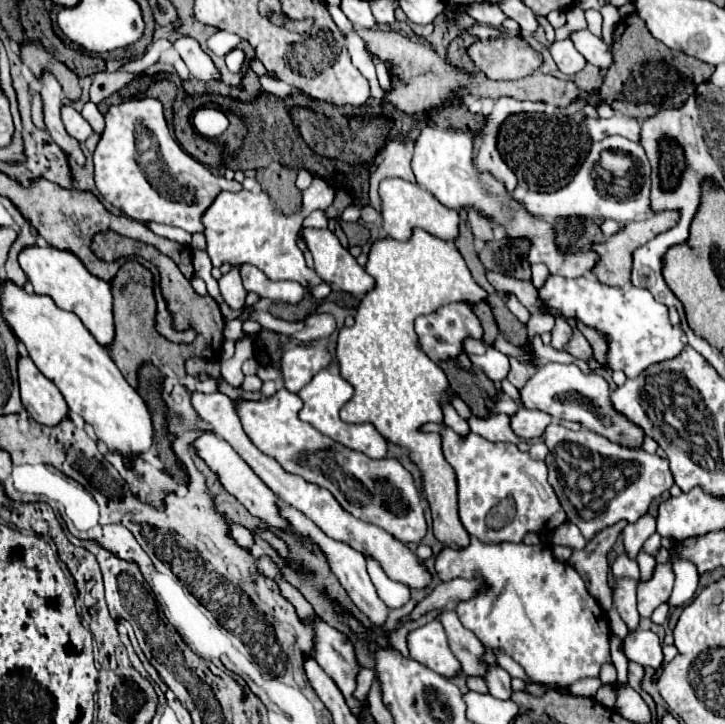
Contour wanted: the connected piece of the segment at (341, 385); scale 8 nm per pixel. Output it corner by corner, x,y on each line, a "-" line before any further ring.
321,369
297,395
303,399
303,409
299,411
301,421
313,425
319,433
331,437
343,447
359,451
371,459
383,459
387,455
387,441
371,423
345,423
339,417
341,405
353,397
353,387
341,377
341,373
337,373
335,369

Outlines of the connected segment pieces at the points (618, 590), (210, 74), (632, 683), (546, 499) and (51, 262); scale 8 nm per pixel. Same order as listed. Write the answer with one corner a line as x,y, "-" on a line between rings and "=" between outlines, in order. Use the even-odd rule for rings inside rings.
621,579
615,585
615,607
629,629
637,629
639,623
639,613
635,607
635,585
637,581
631,579
=
179,37
173,45
181,59
185,61
185,65
189,67
189,73
195,73
197,79
215,79
217,73
213,61
193,37
=
629,663
629,687
633,687
637,693
641,693
641,679
643,679
643,667
637,663
=
427,423
421,427
425,433
439,433
443,441
443,455
447,463
455,469
457,491
459,491
459,519
463,527
485,543
513,541
519,543
527,531
547,533
557,525
567,521
555,491
547,481
547,465
545,461
531,459
529,453
519,451
515,443
491,443
475,433
457,435
445,423
-
507,495
517,503
517,515
503,529
489,529
485,517
493,505
497,505
=
23,247
19,253
19,265
33,283
35,293
49,295
57,307
75,313
81,323
91,331
91,335
107,347
113,341
113,311
111,311
111,289
109,283
91,275
85,265
75,257
75,253
57,247

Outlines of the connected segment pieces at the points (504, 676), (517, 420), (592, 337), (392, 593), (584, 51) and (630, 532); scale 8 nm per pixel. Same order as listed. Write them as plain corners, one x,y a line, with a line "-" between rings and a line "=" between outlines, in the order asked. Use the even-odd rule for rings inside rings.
487,665
483,681
485,681
485,685
487,685
487,689
493,697
509,699
509,695
511,695
511,677
503,667
=
517,409
517,413
513,413
509,419
513,433
521,439
539,439
545,427
551,423
551,417
537,409
=
578,322
577,326
579,330
582,332
584,337
587,339
589,344
592,346
594,352
601,352
595,354
595,358
603,365
604,369
607,369
607,362
606,362
606,353
607,353
607,343
600,335
600,333
589,327
585,327
583,323
=
365,555
365,559
367,559
367,571
371,575
371,581
373,581
381,601
389,609
397,609
397,607
405,605
409,601
409,587
405,587
403,583
397,583
397,581
391,581
373,557
=
589,29
571,33
571,41
577,47
577,51
595,67
609,67
613,57
609,45
605,45
599,37
595,37
=
645,513
643,517
639,517
639,521
635,523
629,523
625,529
623,529
623,545
625,545
625,553
635,559
639,549
643,547
645,539
655,533
655,519

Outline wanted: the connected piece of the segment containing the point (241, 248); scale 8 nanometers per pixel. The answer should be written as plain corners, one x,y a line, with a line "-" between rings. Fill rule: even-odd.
247,189
239,193
223,191
215,201
203,211
203,227
207,239
207,253
215,267
223,263
251,263
261,269
271,281
297,281
303,287
313,287
324,282
313,269
307,267
301,249
295,245
295,235
299,233
303,219
285,217
265,193
251,193

